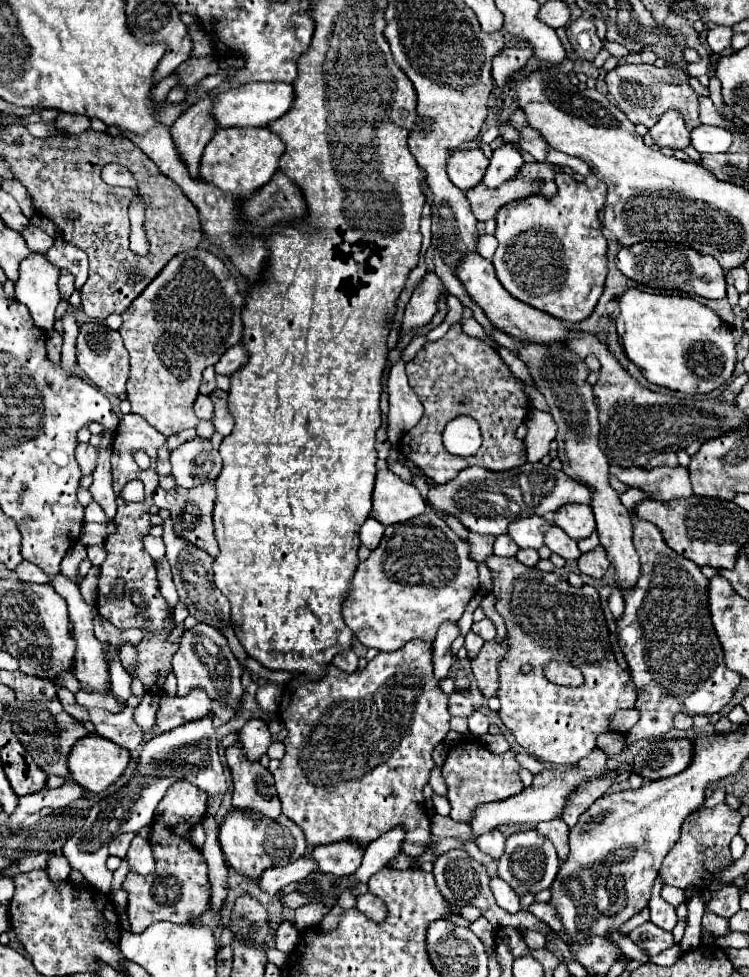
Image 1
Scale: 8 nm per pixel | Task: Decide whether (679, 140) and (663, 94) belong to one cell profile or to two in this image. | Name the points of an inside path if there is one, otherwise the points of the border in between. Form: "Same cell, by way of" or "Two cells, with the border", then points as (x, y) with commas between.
Two cells, with the border (648, 129), (657, 124), (659, 118), (666, 111), (675, 107), (678, 108), (678, 111), (681, 111), (685, 119), (686, 128), (690, 132)

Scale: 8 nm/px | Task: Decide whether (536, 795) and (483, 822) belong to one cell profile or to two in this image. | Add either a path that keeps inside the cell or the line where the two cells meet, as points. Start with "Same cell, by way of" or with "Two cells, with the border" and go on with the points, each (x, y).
Same cell, by way of (509, 811)

